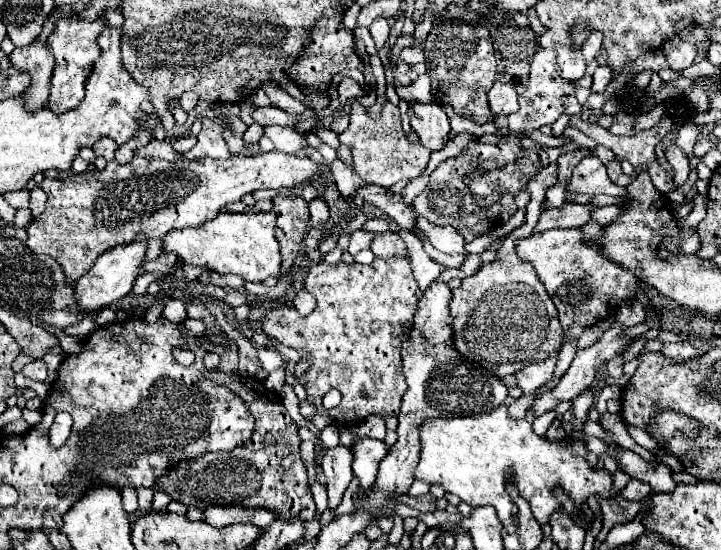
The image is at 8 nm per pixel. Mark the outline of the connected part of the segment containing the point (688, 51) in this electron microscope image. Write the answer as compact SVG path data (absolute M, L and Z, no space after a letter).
M673 38L673 40L667 40L663 48L677 48L677 62L671 64L673 70L683 70L687 66L693 64L693 58L697 54L697 48L693 42L689 40L681 40L681 38Z

